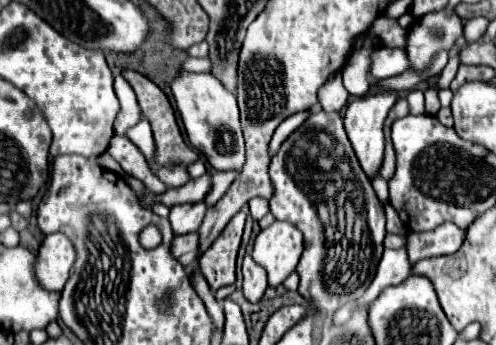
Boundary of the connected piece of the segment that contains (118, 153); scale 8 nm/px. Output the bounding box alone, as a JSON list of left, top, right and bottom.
[108,136,166,194]

